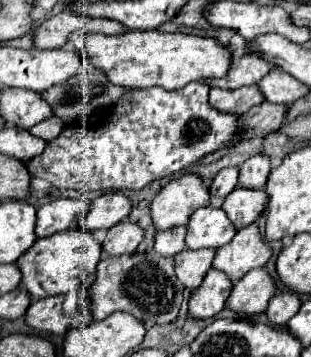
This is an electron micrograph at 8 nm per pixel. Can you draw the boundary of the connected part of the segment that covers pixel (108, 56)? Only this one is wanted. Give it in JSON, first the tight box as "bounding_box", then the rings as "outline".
{"bounding_box":[69,30,231,90],"outline":[[[129,30],[121,36],[73,32],[69,42],[77,52],[93,58],[95,68],[103,70],[113,84],[125,88],[161,86],[165,90],[179,90],[195,80],[225,78],[231,64],[231,52],[219,40],[187,34],[163,34],[157,30]]]}

